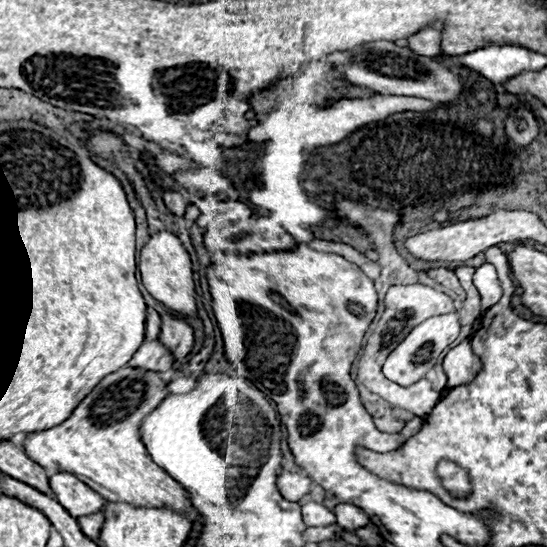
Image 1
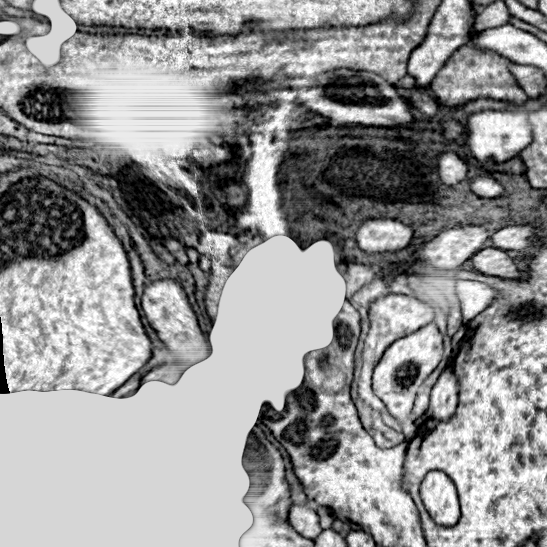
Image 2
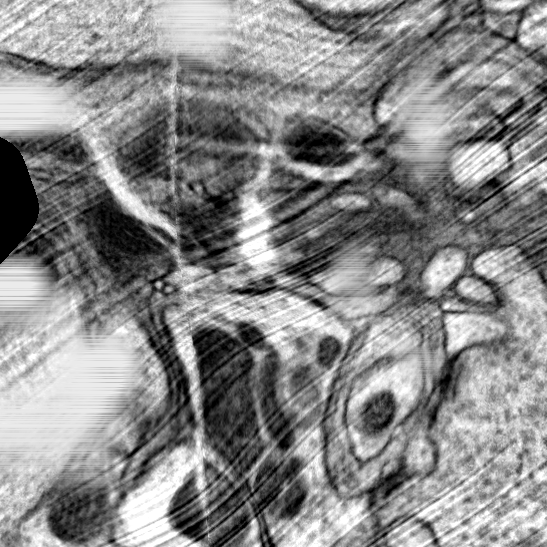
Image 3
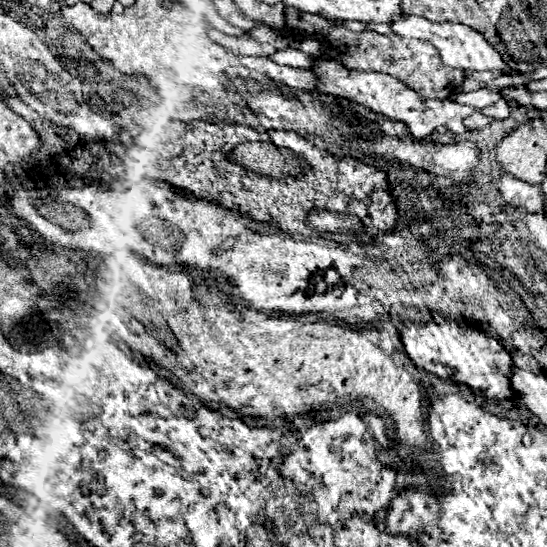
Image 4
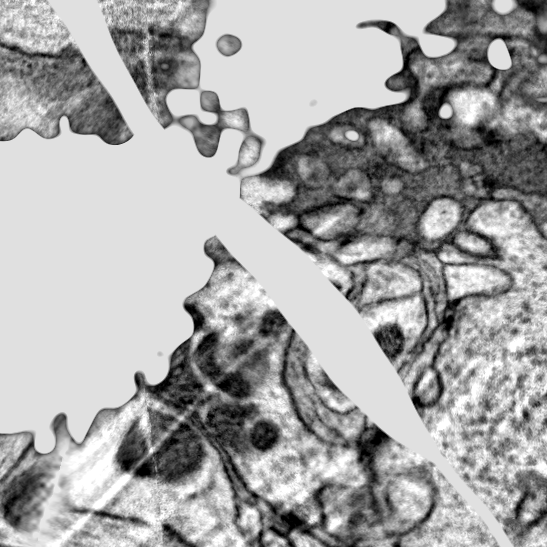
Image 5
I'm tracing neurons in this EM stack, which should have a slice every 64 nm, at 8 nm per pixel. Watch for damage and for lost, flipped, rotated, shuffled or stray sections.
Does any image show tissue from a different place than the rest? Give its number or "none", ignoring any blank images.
4

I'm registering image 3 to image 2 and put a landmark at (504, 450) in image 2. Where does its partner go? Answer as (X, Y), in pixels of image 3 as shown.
(489, 494)

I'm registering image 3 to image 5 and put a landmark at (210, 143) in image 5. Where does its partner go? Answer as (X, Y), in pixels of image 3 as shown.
(223, 219)

